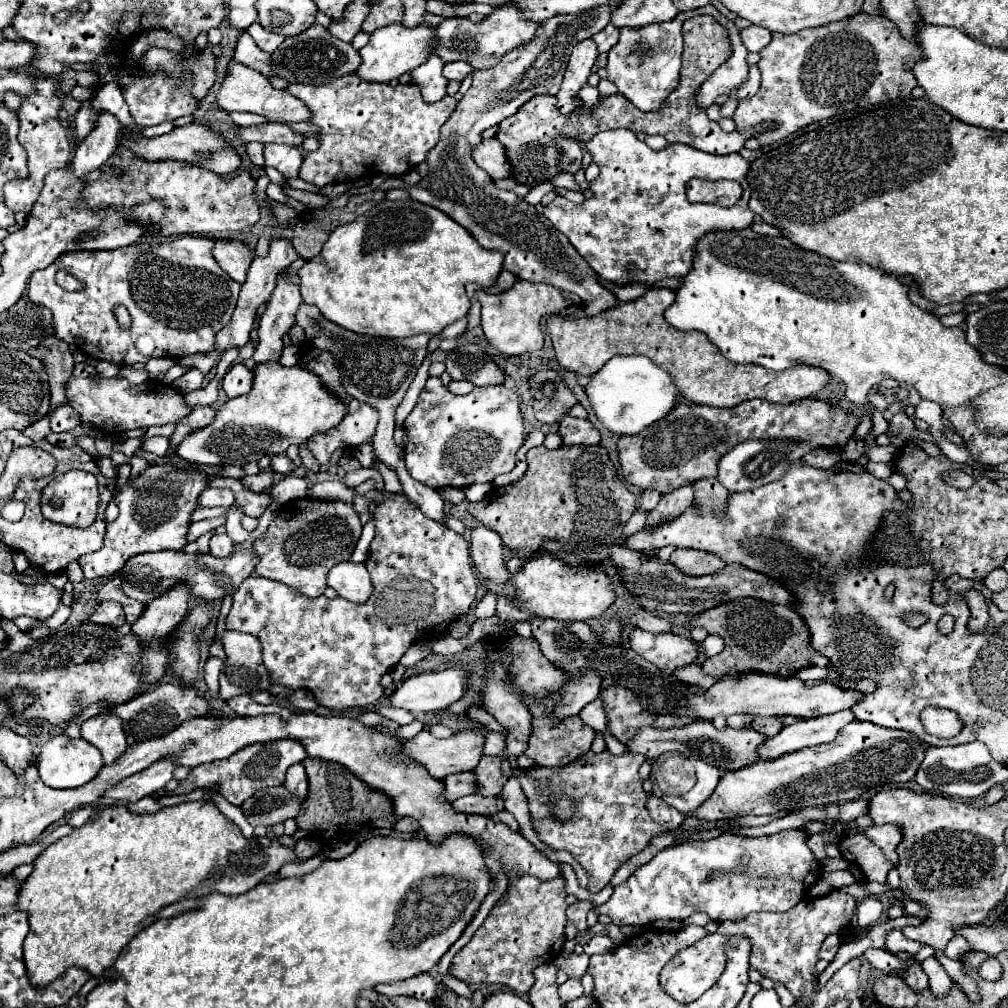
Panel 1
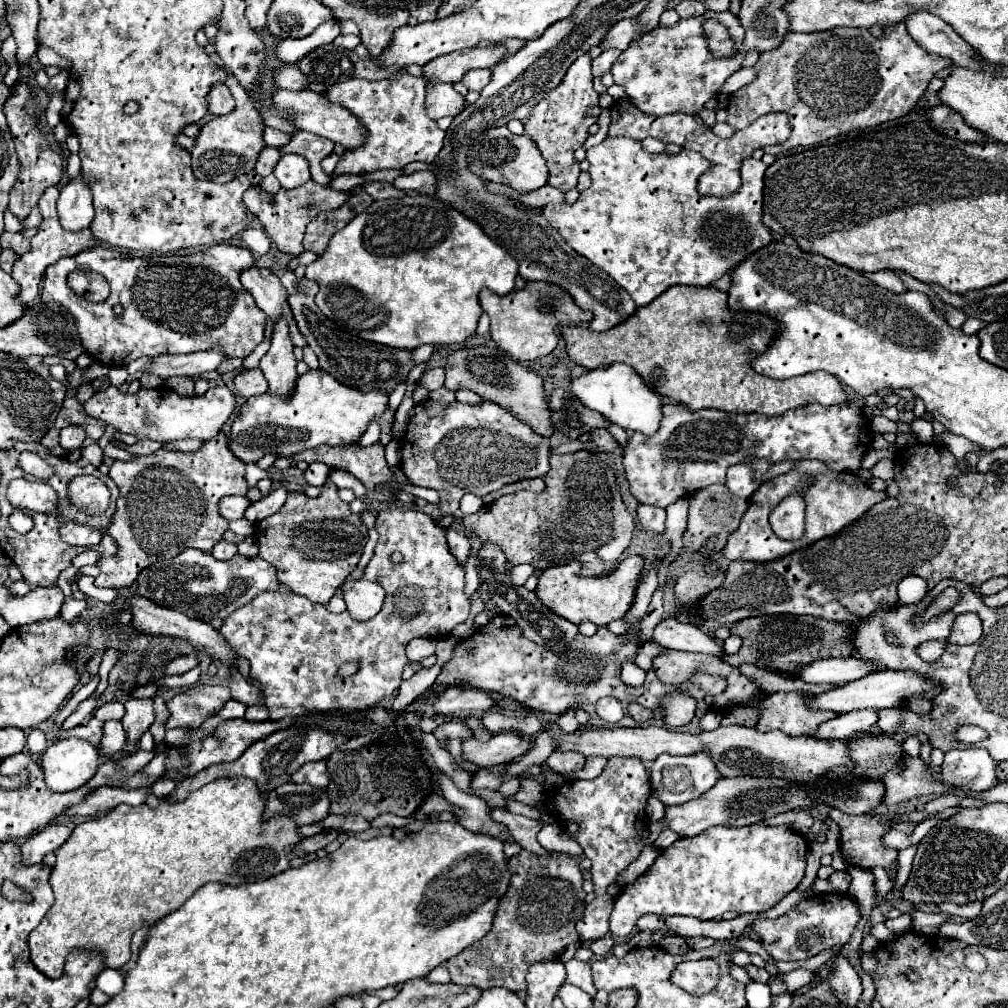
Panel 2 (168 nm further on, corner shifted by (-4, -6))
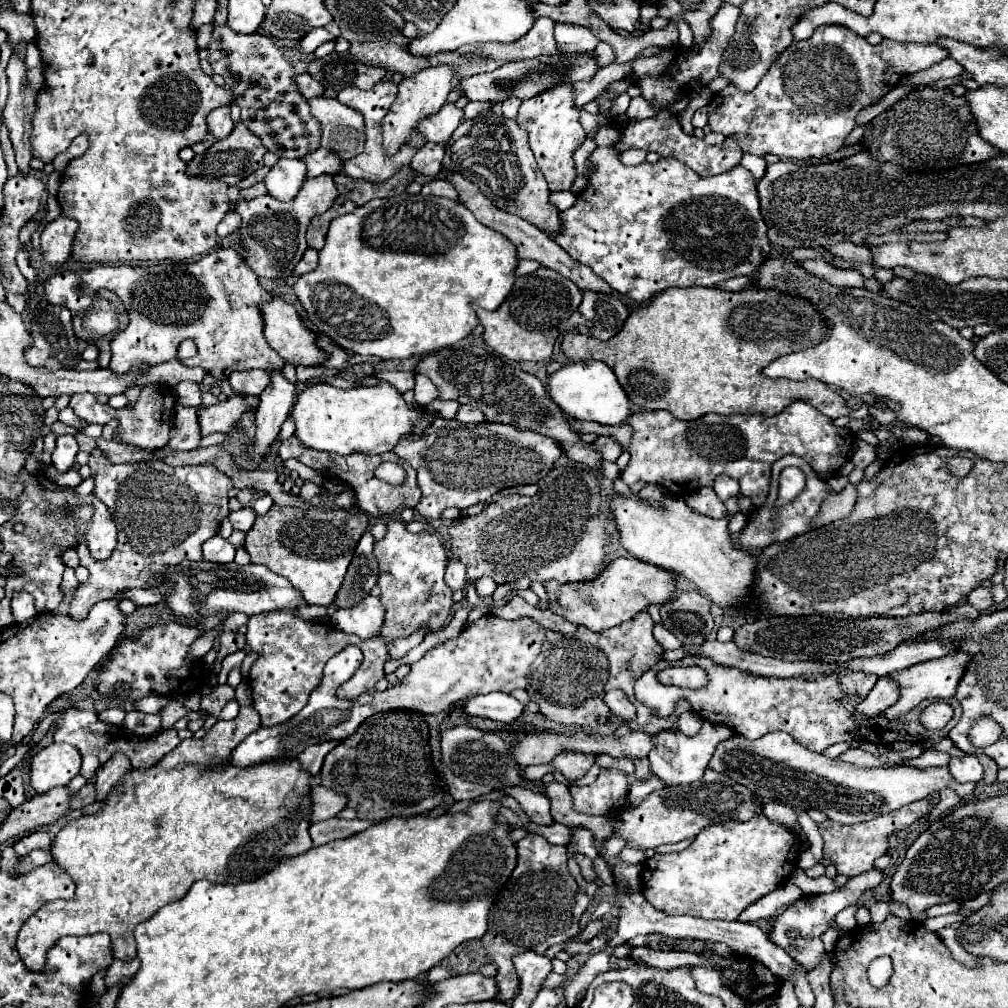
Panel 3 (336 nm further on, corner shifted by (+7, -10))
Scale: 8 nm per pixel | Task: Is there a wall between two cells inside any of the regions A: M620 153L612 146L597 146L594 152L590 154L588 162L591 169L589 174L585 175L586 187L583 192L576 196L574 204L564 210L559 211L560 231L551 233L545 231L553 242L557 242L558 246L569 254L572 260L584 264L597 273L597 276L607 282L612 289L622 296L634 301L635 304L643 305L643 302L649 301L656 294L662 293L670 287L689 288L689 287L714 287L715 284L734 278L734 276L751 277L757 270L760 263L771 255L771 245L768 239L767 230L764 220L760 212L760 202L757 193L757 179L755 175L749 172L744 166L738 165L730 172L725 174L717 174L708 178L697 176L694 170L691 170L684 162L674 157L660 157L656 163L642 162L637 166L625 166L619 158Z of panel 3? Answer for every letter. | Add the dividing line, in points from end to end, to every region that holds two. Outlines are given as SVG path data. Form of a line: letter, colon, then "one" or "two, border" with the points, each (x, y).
A: one

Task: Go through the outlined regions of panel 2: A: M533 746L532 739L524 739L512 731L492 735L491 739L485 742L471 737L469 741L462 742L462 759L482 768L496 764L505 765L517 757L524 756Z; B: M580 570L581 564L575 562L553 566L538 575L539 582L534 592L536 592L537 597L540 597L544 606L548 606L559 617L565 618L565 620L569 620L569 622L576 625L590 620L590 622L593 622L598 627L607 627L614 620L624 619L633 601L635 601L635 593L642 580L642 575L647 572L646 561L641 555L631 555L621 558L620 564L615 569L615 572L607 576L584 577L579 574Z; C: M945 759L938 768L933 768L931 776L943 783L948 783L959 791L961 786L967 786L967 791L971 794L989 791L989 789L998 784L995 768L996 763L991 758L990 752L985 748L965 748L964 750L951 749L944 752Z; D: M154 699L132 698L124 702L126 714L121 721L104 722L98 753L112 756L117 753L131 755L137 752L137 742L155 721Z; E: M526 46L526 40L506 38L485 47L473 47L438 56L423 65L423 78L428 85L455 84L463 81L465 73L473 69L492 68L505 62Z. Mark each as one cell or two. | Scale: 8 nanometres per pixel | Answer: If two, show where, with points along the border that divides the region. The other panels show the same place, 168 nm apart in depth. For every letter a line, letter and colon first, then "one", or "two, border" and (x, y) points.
A: one
B: one
C: one
D: two, border (120, 721), (126, 735), (122, 752)
E: two, border (491, 45), (500, 46), (504, 50), (498, 62)

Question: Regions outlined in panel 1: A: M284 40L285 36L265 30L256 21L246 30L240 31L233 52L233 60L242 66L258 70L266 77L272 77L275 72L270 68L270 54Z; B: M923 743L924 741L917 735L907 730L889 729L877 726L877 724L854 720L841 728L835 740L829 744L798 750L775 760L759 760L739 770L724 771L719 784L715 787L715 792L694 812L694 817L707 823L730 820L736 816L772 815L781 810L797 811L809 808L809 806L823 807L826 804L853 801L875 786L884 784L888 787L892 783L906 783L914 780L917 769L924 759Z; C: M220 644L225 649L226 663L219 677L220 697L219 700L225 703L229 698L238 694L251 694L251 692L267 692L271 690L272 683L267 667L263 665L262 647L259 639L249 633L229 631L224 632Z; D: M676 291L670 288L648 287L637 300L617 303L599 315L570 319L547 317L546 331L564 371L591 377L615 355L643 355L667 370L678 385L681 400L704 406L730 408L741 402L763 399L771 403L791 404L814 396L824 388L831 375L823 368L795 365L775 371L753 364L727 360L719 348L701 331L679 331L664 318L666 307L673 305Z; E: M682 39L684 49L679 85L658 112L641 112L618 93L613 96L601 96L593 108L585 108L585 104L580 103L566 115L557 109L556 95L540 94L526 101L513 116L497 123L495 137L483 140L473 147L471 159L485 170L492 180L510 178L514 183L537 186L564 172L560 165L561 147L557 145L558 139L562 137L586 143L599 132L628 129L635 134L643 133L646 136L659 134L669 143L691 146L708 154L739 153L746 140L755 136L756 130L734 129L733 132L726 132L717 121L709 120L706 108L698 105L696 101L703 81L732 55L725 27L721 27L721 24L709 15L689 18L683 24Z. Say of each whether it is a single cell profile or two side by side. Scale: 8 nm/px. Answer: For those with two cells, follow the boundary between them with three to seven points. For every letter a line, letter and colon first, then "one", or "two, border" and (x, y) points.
A: two, border (246, 28), (254, 43), (269, 55)
B: one
C: one
D: one
E: two, border (494, 138), (504, 148), (505, 159), (511, 172), (510, 177)

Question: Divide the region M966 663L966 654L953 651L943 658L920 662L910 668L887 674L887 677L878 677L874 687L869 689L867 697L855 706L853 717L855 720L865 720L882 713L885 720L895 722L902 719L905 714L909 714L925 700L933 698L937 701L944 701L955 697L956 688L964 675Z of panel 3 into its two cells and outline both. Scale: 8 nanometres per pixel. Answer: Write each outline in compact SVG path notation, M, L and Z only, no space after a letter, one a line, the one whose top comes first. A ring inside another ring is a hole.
M953 651L953 653L943 658L920 662L920 664L910 666L910 668L887 674L889 680L893 680L897 684L899 698L895 704L888 706L886 710L881 712L883 718L888 720L888 722L895 722L902 719L905 714L909 714L911 710L914 710L914 708L918 707L925 700L933 698L937 701L944 701L955 697L956 688L962 679L962 675L964 675L966 663L966 654Z
M878 677L874 687L869 689L867 697L855 706L855 720L865 720L878 716L899 698L898 686L888 677Z

